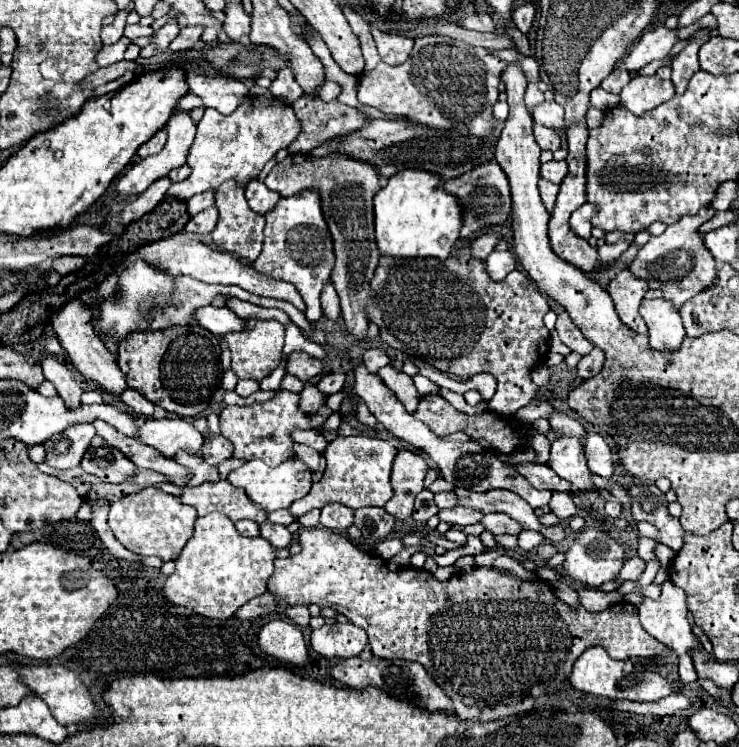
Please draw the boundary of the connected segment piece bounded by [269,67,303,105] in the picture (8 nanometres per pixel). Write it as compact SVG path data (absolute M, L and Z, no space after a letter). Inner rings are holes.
M285 67L285 69L279 71L279 75L277 75L277 79L271 83L269 91L271 91L271 95L273 95L275 99L281 99L281 101L285 101L285 103L289 103L289 105L291 105L293 101L297 101L297 97L303 95L303 91L301 91L299 83L295 81L293 73L289 71L289 67Z

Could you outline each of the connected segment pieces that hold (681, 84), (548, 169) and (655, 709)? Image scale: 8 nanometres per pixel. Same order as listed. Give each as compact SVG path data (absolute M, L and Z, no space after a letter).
M699 29L695 35L689 37L689 43L685 45L685 49L673 59L673 63L671 63L671 69L673 69L671 81L675 83L677 95L681 95L687 89L687 83L693 77L693 73L699 71L697 51L705 41L709 41L709 29Z
M549 161L545 165L541 165L541 177L551 181L551 183L561 183L567 175L567 163L565 161Z
M673 693L658 702L631 702L627 700L615 700L611 702L611 708L621 711L629 711L637 714L653 714L659 717L670 716L690 706L689 699L681 693Z

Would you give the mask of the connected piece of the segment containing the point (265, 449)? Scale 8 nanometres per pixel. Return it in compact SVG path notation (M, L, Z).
M277 391L277 397L265 403L253 403L247 407L239 405L227 405L221 415L221 433L225 439L229 439L235 447L235 459L251 461L251 459L261 459L267 465L279 465L293 455L291 447L291 429L301 427L301 429L311 429L311 417L299 411L299 395L291 391Z

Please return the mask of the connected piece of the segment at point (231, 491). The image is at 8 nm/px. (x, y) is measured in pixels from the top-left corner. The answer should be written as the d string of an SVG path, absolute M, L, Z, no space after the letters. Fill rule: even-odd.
M221 479L217 483L205 483L199 487L185 487L177 499L185 505L195 507L199 517L213 511L221 511L233 523L241 519L263 523L269 515L265 509L255 505L245 491L233 487L227 479Z

